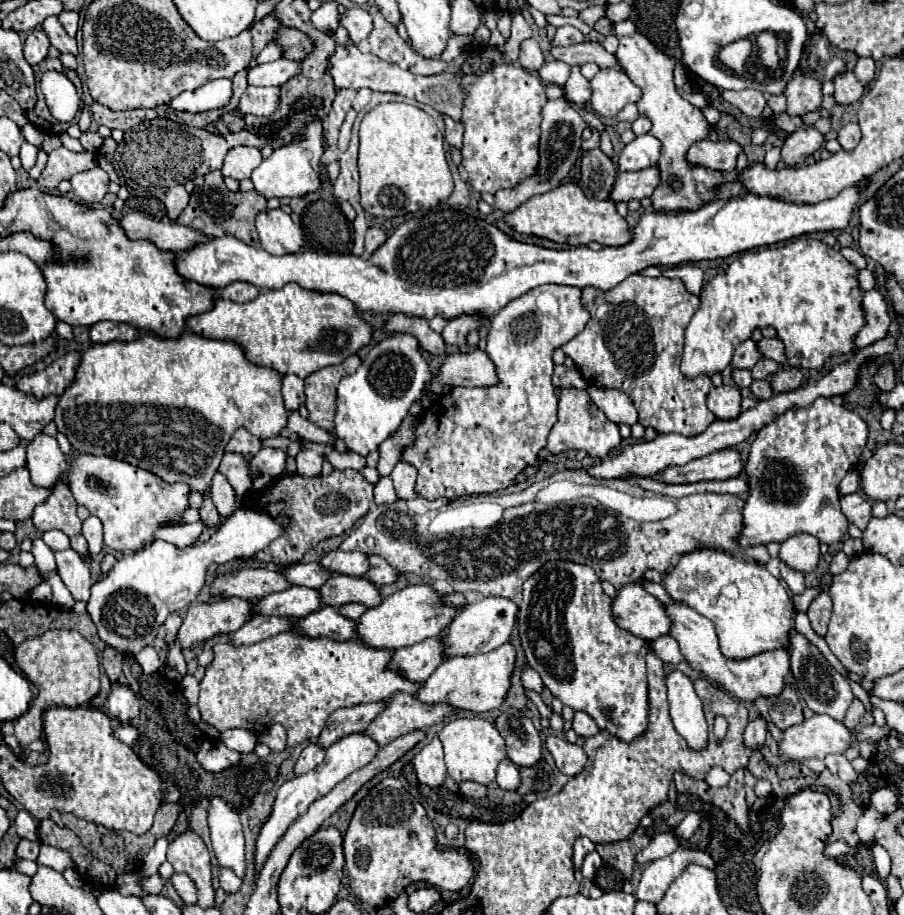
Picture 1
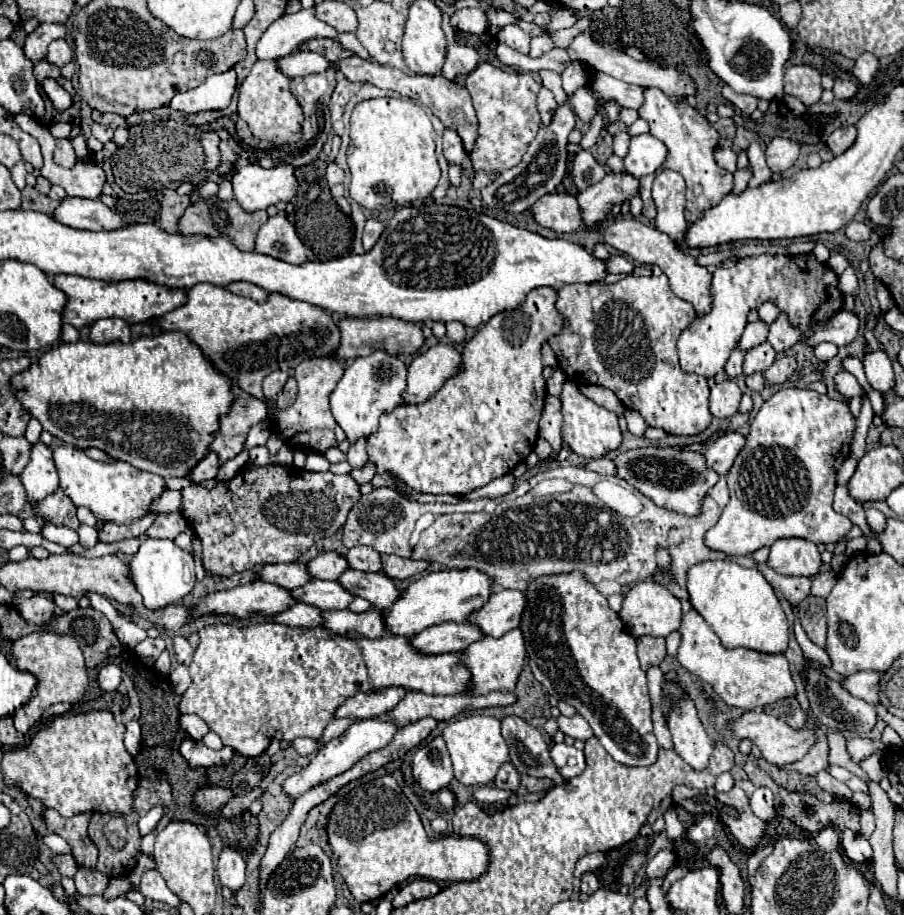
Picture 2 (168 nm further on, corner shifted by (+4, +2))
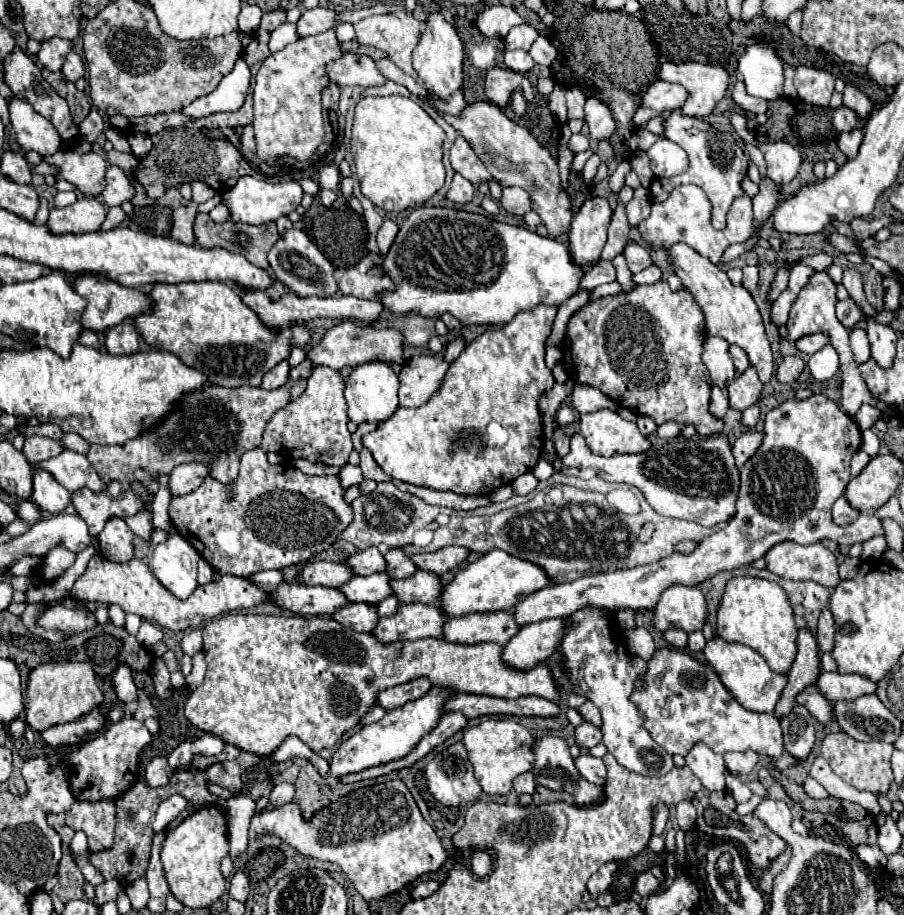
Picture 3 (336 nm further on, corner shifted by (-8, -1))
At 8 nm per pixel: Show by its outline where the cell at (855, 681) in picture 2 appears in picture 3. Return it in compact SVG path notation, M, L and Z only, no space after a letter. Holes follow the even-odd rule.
M822 673L816 681L816 687L830 701L840 701L840 699L852 701L856 697L876 693L878 685L874 681L870 681L868 677L862 677L856 673L852 673L852 675Z

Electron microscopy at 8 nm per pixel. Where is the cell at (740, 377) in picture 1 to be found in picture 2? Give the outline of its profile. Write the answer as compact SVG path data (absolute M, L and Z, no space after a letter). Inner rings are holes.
M734 348L728 362L726 362L726 374L730 378L736 378L736 376L742 376L742 362L744 362L744 352Z

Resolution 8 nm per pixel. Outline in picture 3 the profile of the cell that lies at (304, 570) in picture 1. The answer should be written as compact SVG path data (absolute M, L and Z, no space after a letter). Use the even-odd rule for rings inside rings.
M376 547L358 551L358 553L350 555L344 563L348 563L348 567L352 567L354 575L372 575L376 571L384 571L384 567L386 567L386 561Z

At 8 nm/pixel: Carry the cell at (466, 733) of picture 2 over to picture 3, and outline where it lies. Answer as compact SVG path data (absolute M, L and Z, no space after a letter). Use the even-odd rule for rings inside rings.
M486 719L480 725L466 729L462 743L466 745L468 761L474 767L478 783L482 785L484 793L490 795L506 795L512 789L512 779L520 773L530 771L534 763L532 755L534 737L528 729L524 729L512 719Z

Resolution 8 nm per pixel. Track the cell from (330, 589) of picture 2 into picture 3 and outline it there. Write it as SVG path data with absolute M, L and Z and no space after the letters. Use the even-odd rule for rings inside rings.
M372 573L366 577L352 577L348 583L338 587L344 597L350 603L368 603L376 605L388 595L392 595L392 589L388 585L390 577L386 573Z

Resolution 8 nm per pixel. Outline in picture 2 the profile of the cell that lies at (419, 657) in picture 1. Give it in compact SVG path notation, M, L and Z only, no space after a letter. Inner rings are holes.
M442 622L422 630L412 638L412 644L416 644L420 652L458 652L482 636L482 630L472 622Z

